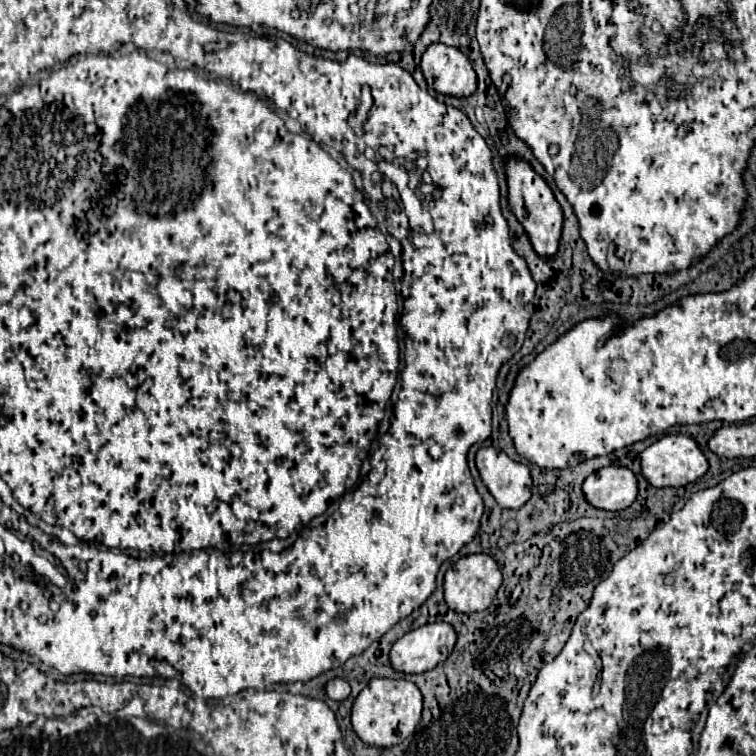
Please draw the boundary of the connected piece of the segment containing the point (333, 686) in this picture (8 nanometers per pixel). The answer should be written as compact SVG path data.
M334 677L326 683L326 695L334 701L344 701L350 695L350 683L344 677Z

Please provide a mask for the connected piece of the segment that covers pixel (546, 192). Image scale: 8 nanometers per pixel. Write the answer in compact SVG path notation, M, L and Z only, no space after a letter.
M508 159L506 179L508 179L510 211L516 215L516 219L528 233L528 239L530 239L534 251L544 259L552 259L558 253L558 241L560 241L560 233L562 233L562 209L560 209L558 201L554 199L550 187L522 159Z

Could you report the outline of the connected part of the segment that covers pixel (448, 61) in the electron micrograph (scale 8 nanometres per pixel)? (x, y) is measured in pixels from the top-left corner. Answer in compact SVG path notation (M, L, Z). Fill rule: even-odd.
M434 43L424 51L420 69L428 87L444 95L468 97L476 89L476 73L468 57L444 43Z

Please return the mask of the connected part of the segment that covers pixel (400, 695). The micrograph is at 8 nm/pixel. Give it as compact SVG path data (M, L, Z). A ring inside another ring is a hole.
M372 679L356 697L352 707L352 727L356 735L374 747L392 747L414 733L422 715L422 693L408 679Z

